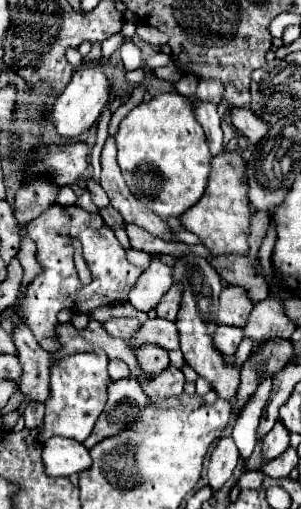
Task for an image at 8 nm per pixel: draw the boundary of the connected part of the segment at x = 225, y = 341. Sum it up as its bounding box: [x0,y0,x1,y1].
[213,327,243,357]

